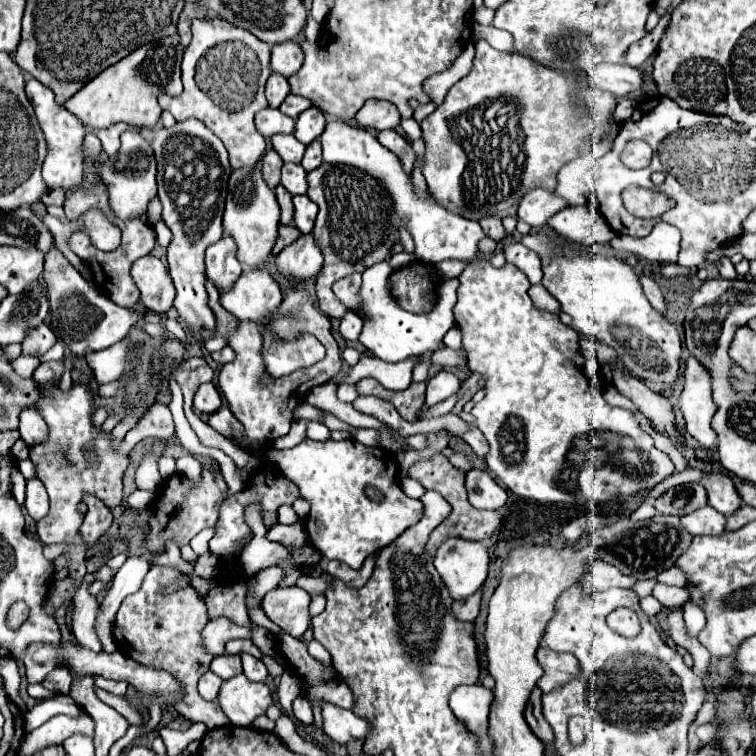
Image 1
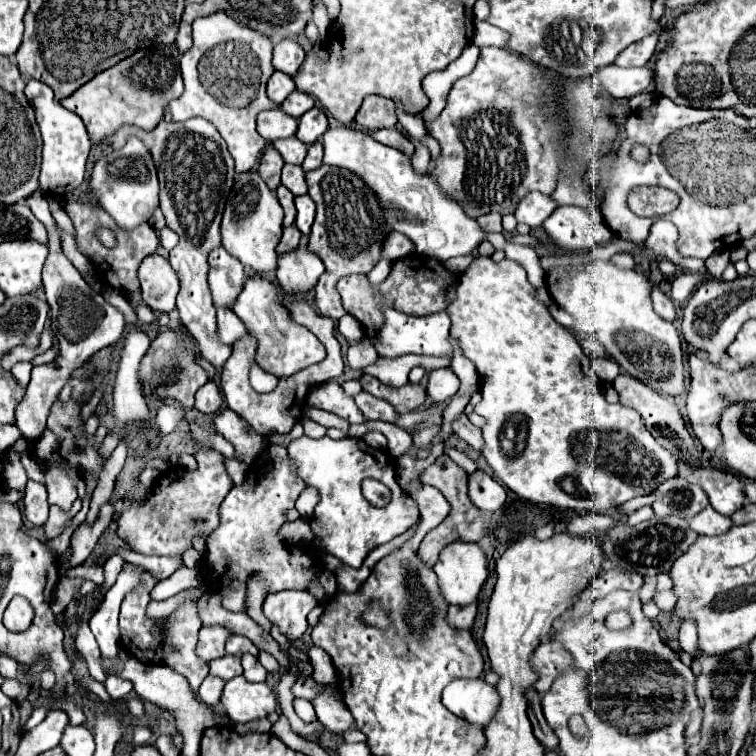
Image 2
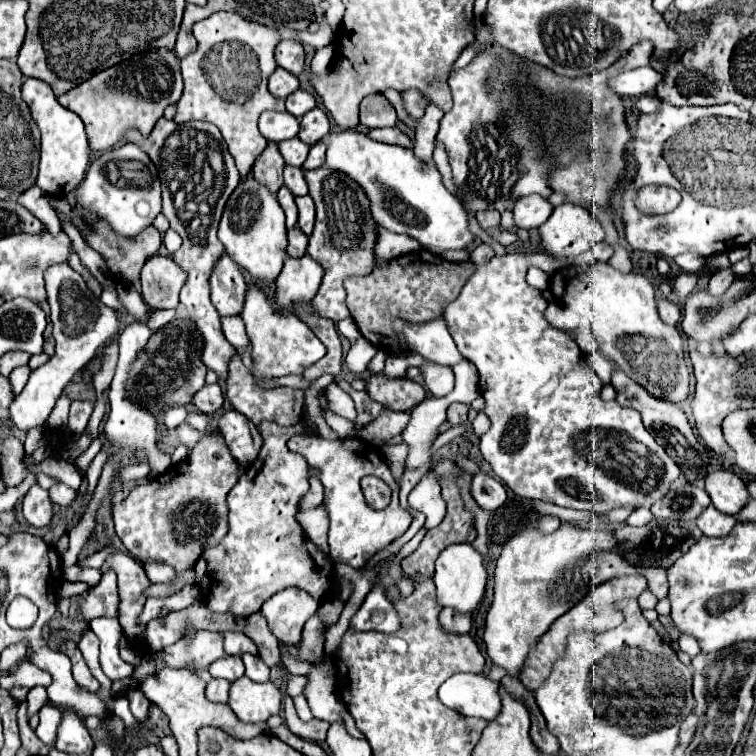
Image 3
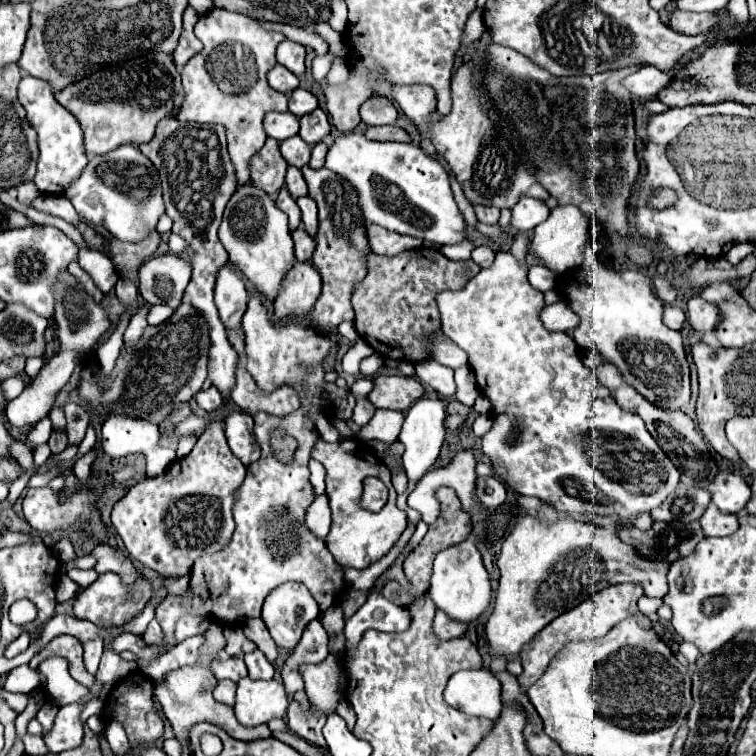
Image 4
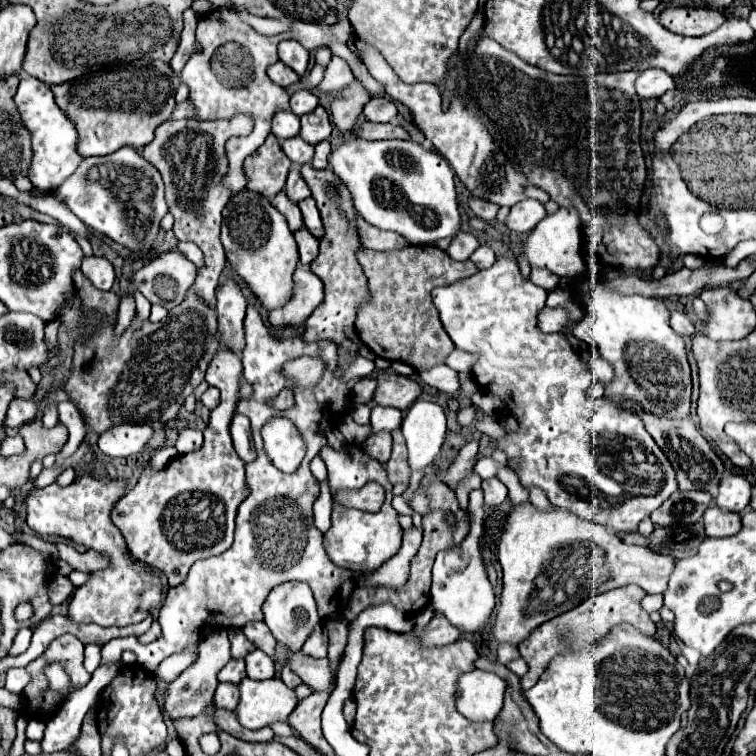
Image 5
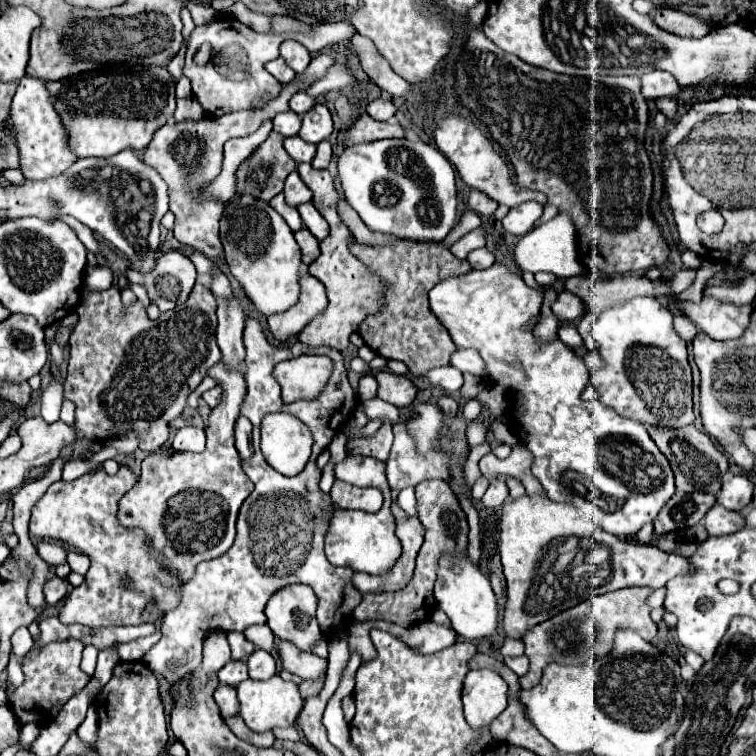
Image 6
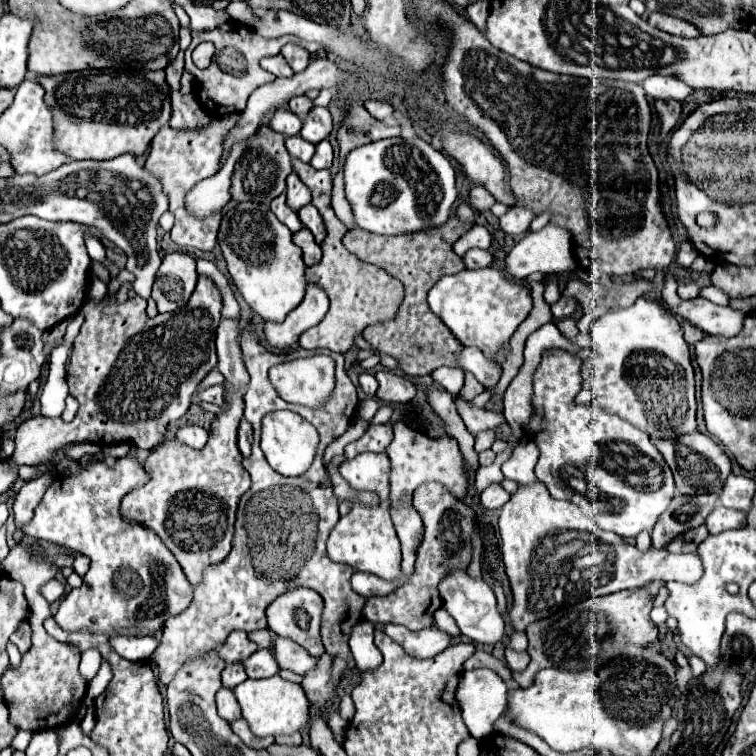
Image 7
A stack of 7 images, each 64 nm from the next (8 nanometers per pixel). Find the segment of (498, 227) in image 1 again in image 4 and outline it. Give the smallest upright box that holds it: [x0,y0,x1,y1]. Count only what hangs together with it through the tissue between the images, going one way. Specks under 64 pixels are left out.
[474,206,500,224]

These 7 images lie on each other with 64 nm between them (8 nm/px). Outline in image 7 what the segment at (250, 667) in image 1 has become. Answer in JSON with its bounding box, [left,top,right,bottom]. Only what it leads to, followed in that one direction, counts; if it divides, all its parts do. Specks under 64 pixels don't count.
[246,650,278,678]

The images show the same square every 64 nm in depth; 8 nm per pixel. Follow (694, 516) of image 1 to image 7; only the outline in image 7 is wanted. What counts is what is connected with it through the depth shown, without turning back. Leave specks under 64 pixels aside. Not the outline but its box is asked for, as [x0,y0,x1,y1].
[706,504,746,534]

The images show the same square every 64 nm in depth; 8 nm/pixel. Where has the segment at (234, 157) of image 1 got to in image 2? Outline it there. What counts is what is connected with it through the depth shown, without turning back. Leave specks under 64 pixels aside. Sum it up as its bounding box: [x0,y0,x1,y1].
[168,12,274,172]

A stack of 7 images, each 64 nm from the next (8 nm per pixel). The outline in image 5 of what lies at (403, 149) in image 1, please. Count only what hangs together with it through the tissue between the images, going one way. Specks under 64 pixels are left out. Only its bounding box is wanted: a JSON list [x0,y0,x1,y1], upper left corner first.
[358,122,408,140]

